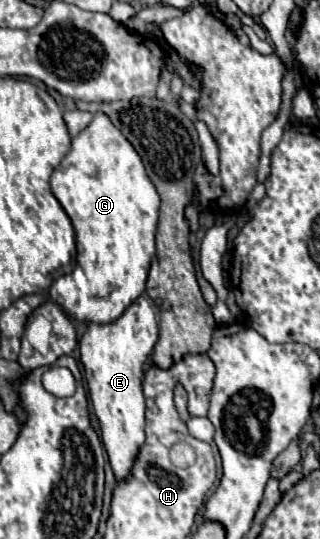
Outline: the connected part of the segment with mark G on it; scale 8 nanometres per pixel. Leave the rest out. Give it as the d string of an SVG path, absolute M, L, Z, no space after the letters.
M95 113L93 121L71 141L69 153L57 165L51 175L51 191L69 215L75 227L77 243L77 267L53 281L49 289L49 299L61 305L69 315L79 321L109 323L115 321L139 295L145 291L145 281L149 273L151 259L155 255L155 229L159 213L159 195L147 177L143 161L125 135L105 117L105 113Z

